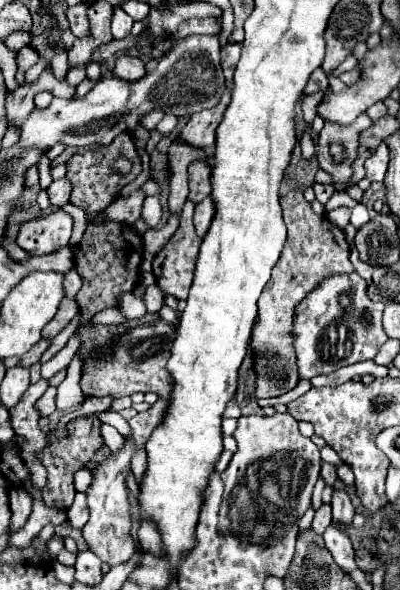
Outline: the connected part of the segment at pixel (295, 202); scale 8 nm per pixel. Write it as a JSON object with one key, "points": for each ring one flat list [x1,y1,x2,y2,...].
{"points":[[290,191,280,199,282,217,288,229,284,249,278,263,272,269,272,277,258,299,258,319,252,329,252,355,256,373,256,397,276,397,293,389,299,381,292,337,292,321,296,305,316,289,322,279,340,273,352,273,352,263,348,259,350,245,344,231,334,223,326,221,324,215,316,215,310,203,300,191]]}

